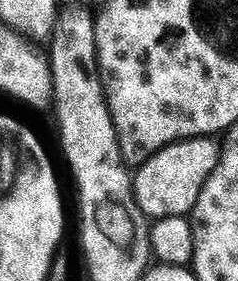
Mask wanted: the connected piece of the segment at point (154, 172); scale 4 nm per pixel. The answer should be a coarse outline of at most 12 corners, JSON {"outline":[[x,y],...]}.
{"outline":[[215,137],[159,150],[135,171],[144,217],[191,215],[220,163]]}

